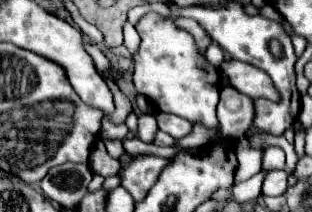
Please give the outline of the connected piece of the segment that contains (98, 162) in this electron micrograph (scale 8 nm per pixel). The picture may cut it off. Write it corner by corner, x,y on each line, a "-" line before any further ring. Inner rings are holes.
96,141
92,153
90,153
90,159
88,159
88,165
94,173
102,175
102,177
110,177
110,175
116,175
118,169
120,169
120,161
118,159
112,159
108,153
106,153
106,147
102,141

